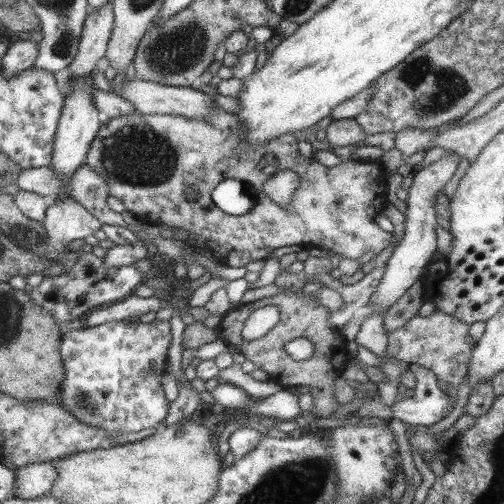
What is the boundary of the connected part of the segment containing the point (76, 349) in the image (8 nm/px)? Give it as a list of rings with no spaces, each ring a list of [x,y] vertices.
[[[156,319],[149,324],[141,323],[129,323],[128,322],[105,322],[99,326],[86,327],[80,330],[62,331],[59,344],[59,355],[61,356],[62,366],[64,367],[64,375],[62,376],[62,382],[60,385],[59,400],[61,400],[61,406],[65,412],[69,412],[71,416],[74,416],[81,424],[91,426],[93,428],[99,428],[99,430],[105,430],[105,441],[115,441],[125,434],[131,434],[146,430],[149,434],[160,431],[158,426],[165,420],[167,412],[171,406],[171,402],[165,399],[161,386],[161,377],[165,371],[166,365],[166,353],[171,343],[170,325],[167,321],[157,321]]]

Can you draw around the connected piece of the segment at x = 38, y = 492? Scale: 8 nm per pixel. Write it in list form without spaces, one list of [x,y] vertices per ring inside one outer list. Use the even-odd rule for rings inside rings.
[[[51,462],[31,463],[13,469],[15,498],[31,500],[49,492],[57,472]]]

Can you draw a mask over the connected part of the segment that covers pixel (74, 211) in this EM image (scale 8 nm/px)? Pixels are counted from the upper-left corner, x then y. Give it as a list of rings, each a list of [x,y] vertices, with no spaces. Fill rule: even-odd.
[[[73,198],[54,200],[47,206],[42,220],[45,229],[45,258],[55,260],[65,246],[99,230],[101,223]]]

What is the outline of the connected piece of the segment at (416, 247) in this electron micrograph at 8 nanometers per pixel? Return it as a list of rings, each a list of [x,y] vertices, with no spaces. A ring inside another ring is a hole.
[[[448,151],[448,155],[443,156],[435,162],[423,166],[421,170],[417,171],[412,177],[412,185],[407,189],[407,198],[405,198],[406,209],[404,212],[404,233],[402,239],[398,242],[398,245],[393,249],[391,255],[386,260],[385,270],[379,279],[379,285],[375,287],[375,291],[371,295],[368,301],[368,310],[371,313],[381,313],[388,310],[403,292],[413,286],[415,282],[421,279],[421,270],[426,268],[431,255],[436,250],[436,234],[435,227],[437,227],[437,216],[435,216],[435,195],[442,190],[443,185],[449,181],[451,175],[457,170],[457,163],[461,158],[455,153]]]

